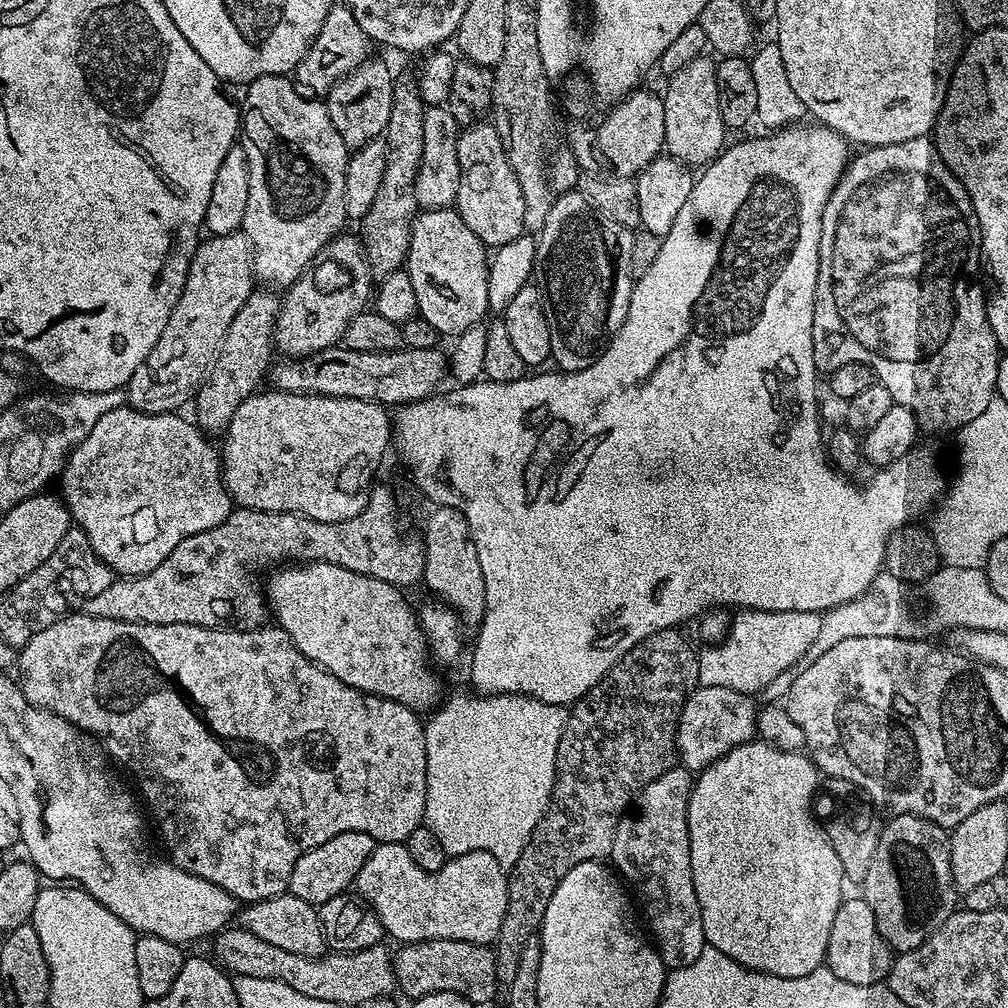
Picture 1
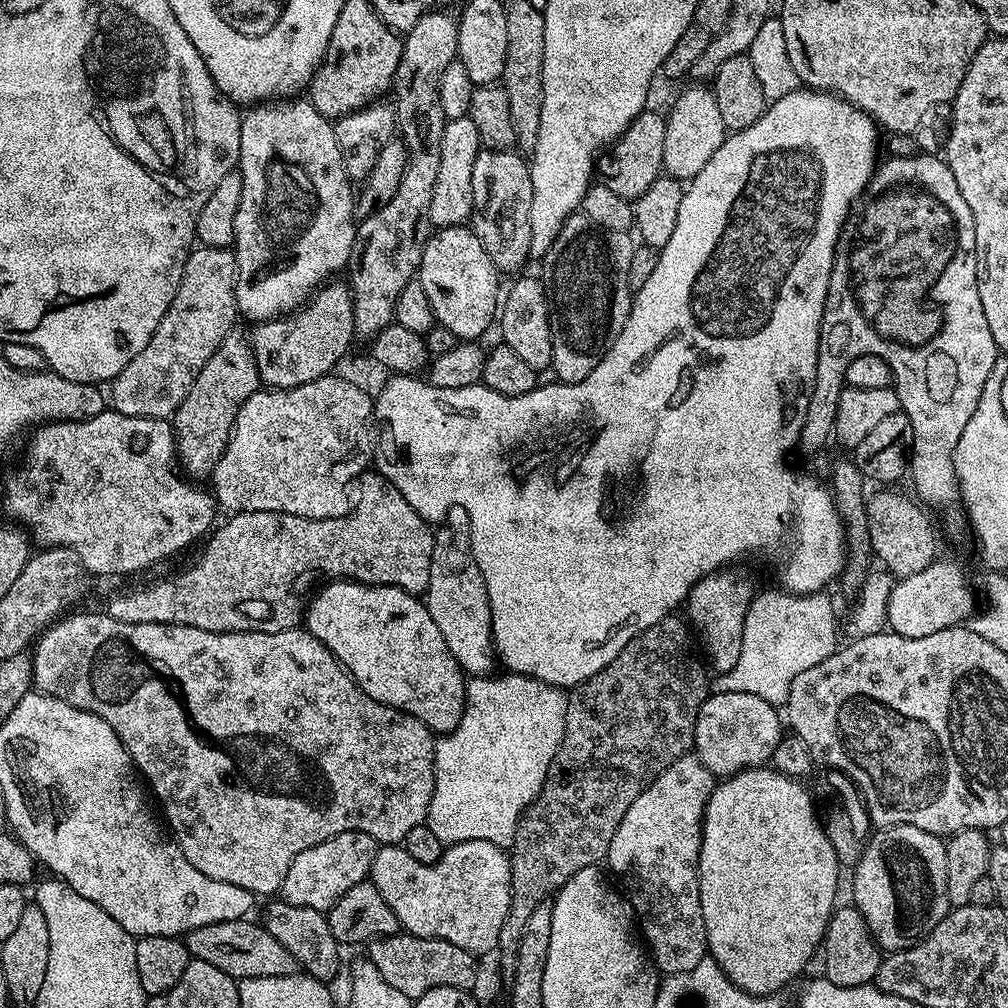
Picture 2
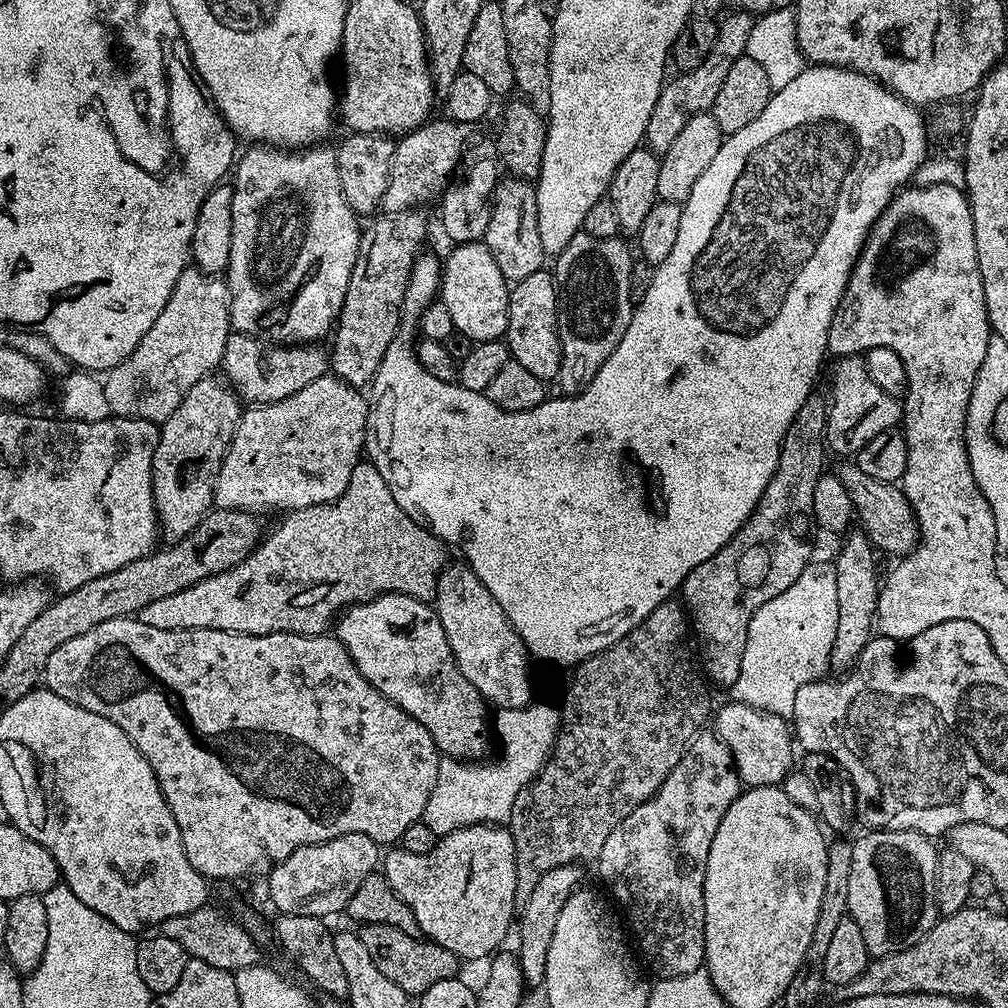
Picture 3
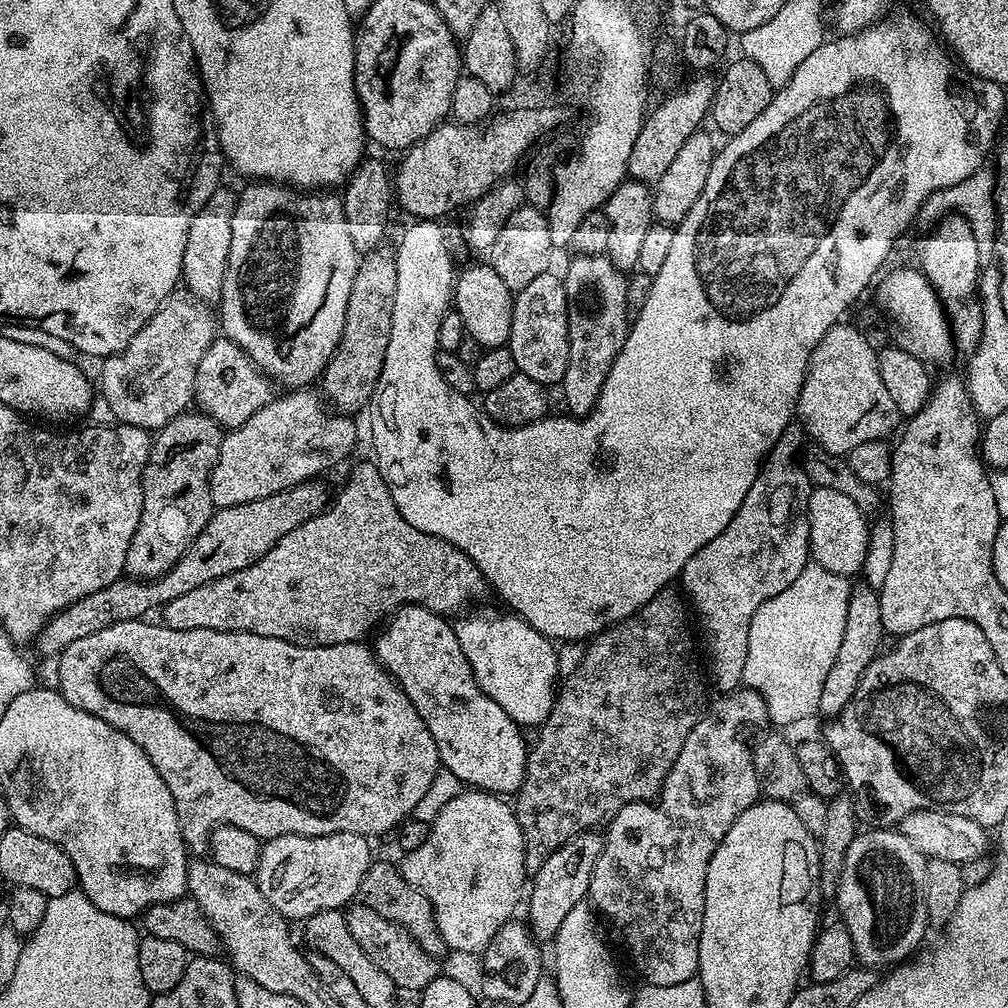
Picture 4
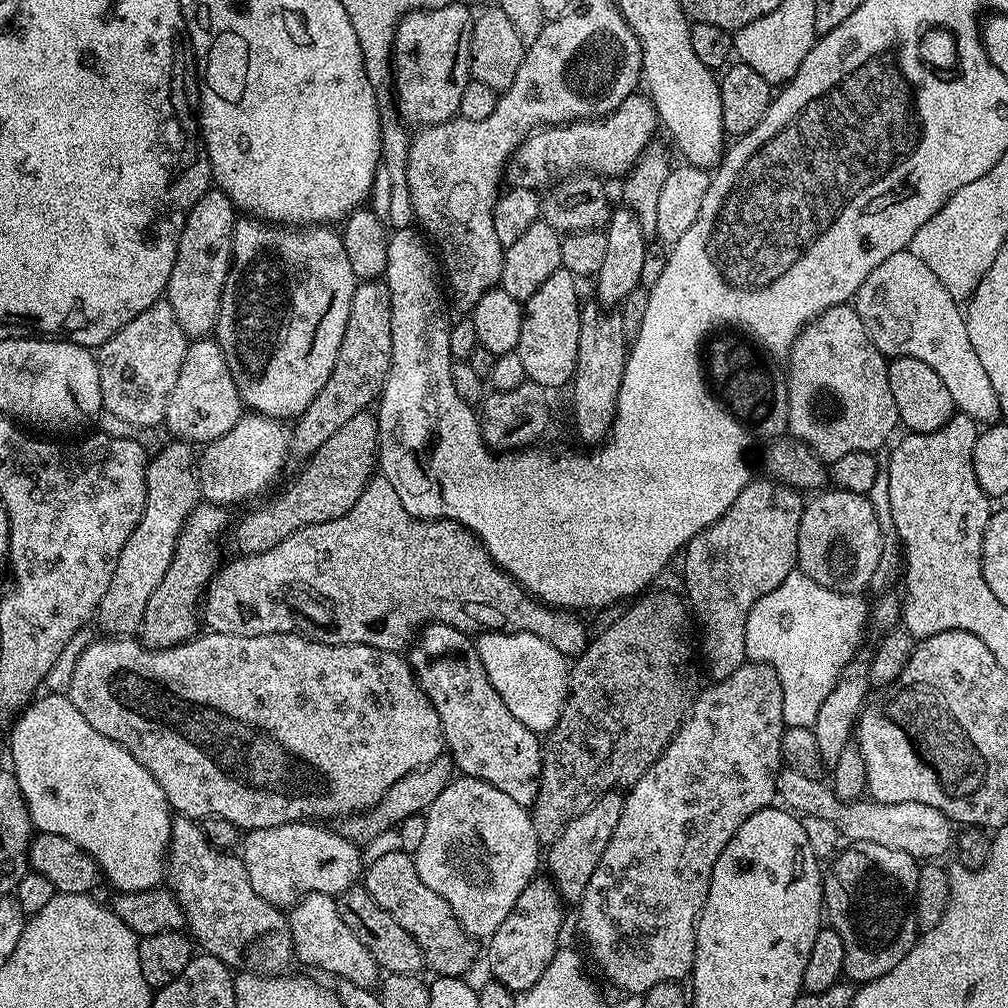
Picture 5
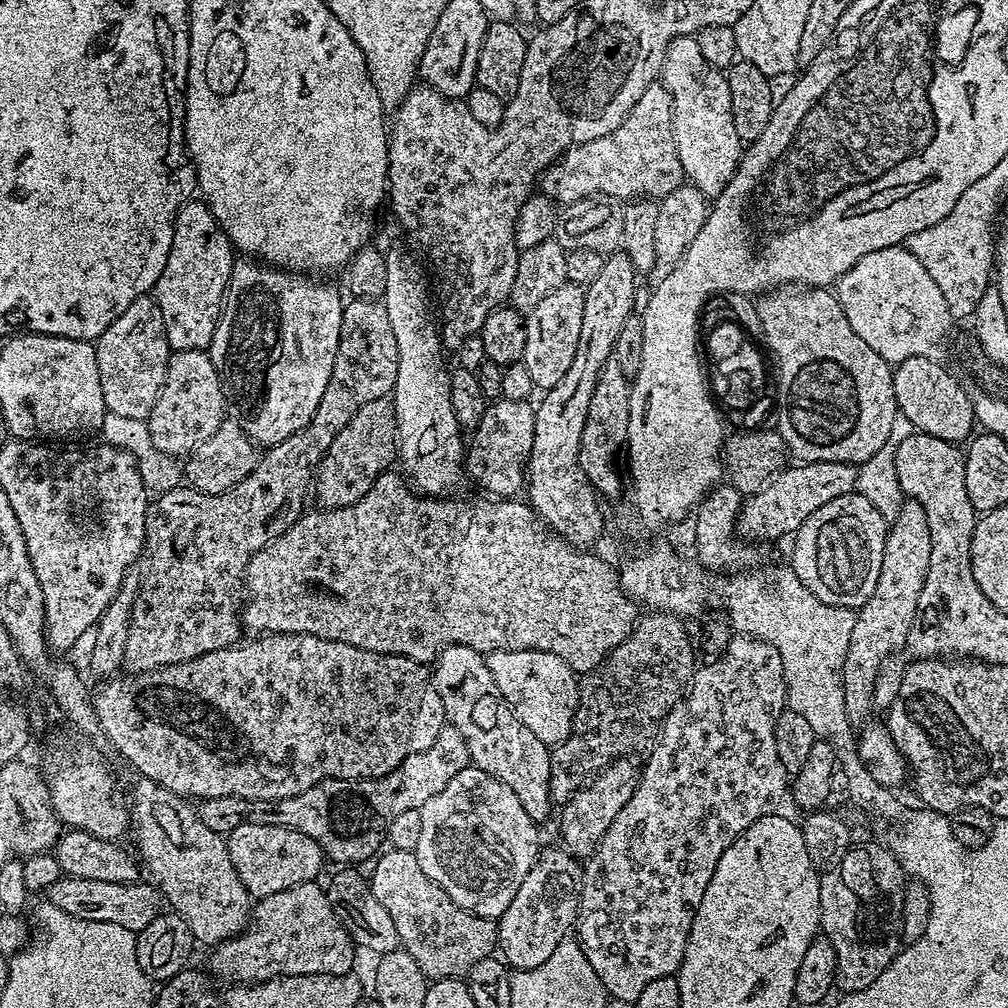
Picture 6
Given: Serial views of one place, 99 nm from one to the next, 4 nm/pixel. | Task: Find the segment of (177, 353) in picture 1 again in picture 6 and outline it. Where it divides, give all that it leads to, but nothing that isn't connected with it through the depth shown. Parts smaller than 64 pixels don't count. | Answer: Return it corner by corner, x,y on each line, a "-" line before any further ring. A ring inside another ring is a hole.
151,295
134,298
94,343
105,409
123,417
147,421
164,385
170,355
162,310
158,310
155,299

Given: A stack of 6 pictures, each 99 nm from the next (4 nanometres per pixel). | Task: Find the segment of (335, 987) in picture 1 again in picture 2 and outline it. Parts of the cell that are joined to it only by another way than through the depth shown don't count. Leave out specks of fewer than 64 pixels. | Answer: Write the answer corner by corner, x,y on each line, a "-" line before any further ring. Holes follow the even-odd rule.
245,918
234,922
210,922
210,926
198,926
198,930
190,930
183,937
184,945
188,947
191,959
210,962
222,974
231,976
239,982
246,978
278,978
279,976
297,975
298,965
294,954
273,938
264,929
263,923
255,919

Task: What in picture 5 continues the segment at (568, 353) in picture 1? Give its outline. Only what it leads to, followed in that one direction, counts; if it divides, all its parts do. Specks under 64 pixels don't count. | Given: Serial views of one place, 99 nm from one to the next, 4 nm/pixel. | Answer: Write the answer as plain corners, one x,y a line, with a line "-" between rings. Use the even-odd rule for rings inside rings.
585,303
580,310
580,333
578,334
578,362
576,373
572,375
570,391
572,391
572,416
576,419
576,432
585,440
585,445
596,446
607,441
612,423
616,417
618,390
622,386
622,374
626,370
630,338
624,333
622,318
615,311
601,306
599,303

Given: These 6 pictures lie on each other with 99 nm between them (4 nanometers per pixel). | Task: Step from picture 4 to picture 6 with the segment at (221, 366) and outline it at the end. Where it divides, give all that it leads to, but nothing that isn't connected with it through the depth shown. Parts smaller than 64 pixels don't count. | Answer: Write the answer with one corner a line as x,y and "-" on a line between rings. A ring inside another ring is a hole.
207,351
172,352
168,357
164,385
147,418
150,442
164,455
184,458
188,453
193,452
202,441
210,438
210,434
214,434
214,430
218,430
218,426
222,426
225,419
226,405
222,394
222,382
218,378
218,370
214,370
214,362
209,358

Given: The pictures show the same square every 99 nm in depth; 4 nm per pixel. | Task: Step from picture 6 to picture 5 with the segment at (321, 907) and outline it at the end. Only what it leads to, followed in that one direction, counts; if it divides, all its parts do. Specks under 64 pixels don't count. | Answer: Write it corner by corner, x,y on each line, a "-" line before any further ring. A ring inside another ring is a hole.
311,892
295,904
287,913
287,918
292,931
295,959
300,959
312,968
321,968
340,980
354,982
354,986
359,988
377,987
382,976
381,969
376,967
375,958
368,953
366,946
362,946
362,942
358,942
358,937
352,933
350,926
342,922
342,914
338,914
338,906
333,897

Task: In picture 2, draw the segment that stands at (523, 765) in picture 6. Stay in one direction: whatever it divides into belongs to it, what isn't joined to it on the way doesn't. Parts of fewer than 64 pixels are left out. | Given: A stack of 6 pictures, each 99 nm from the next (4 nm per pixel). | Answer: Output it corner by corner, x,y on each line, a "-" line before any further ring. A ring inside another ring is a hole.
334,580
325,583
323,587
321,587
319,591
317,591
315,595
307,601
306,630
311,634
311,636
318,638
318,642
325,644
326,647
336,655
341,666
344,667
352,677
354,677
356,685
358,685
366,694
370,694
370,698
374,698
386,706
397,708
406,714
410,714
414,718
418,718
418,722
422,722
434,734
453,732
453,730
458,726
458,722
464,713
466,673
463,668
458,666
454,654
450,654
450,650
446,646
446,638
442,638
442,633
438,631
438,625
434,622
434,618
430,618
430,610
428,609
427,604
424,603
423,599
421,599
419,595
407,592
401,588
395,588
394,586
382,586
381,584
357,584
350,580

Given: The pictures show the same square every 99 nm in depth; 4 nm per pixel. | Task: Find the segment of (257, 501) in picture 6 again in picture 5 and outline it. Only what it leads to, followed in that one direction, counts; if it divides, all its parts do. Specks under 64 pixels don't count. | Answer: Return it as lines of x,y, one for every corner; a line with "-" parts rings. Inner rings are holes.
365,280
357,283
354,298
350,302
350,318
346,322
346,334
342,334
342,346
338,350
334,370
330,374
326,386
322,386
322,390
318,390
318,398
314,398
314,402
310,402
308,409
295,421
296,428
294,424
294,429
291,431
291,455
293,457
301,456
301,458
311,456
318,450
318,446
322,446
322,442
326,442
326,438
330,438
330,434
334,434
334,430
338,430
338,426
350,422
350,418
354,418
354,414
371,409
377,403
381,390
384,389
391,361
392,292
388,289
387,283
380,280
-
204,502
188,515
188,522
176,540
176,553
170,562
170,570
166,570
166,578
158,582
158,590
154,590
154,594
150,594
150,602
146,602
142,640
147,647
172,648
197,635
198,609
209,579
217,575
221,563
220,535
223,534
224,527
225,532
229,527
228,516
224,512
227,511
221,505

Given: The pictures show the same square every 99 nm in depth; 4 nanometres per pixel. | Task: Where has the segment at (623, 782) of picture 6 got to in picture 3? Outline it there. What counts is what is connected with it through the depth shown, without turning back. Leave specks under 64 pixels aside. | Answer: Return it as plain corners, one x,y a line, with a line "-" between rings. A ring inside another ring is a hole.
570,863
550,870
550,874
542,874
538,886
534,886
534,894
522,901
518,927
514,932
514,957
520,964
522,978
529,989
539,989
546,978
546,957
550,954
550,938
554,938
554,930
558,927
558,914
562,914
562,906
566,906
566,902
581,887
580,872
576,868
579,867
575,863

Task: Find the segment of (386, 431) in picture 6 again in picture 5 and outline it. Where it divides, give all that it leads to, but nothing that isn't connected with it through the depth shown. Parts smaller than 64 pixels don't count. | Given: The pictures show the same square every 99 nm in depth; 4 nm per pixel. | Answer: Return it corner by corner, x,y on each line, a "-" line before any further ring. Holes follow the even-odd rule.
371,411
354,414
350,422
338,426
338,430
334,430
334,434
330,434
330,438
326,438
326,442
307,457
305,464
308,465
297,474
296,481
285,492
274,497
269,504
246,513
237,522
236,529
234,524
231,532
237,553
256,556
278,546
282,538
290,538
290,534
299,528
342,518
342,514
362,498
362,490
366,490
368,481
377,471
379,446
378,422

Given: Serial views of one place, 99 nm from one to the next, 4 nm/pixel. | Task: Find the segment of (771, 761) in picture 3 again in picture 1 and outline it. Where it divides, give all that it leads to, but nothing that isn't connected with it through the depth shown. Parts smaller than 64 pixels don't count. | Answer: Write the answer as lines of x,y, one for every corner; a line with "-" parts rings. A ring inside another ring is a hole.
722,686
699,687
691,692
688,700
684,704
684,709
680,711
680,721
676,727
676,754
679,763
693,774
699,774
710,765
720,760
730,750
738,746
747,744
749,740
757,735
756,714
758,704
755,704
753,697
747,692
738,690
726,690

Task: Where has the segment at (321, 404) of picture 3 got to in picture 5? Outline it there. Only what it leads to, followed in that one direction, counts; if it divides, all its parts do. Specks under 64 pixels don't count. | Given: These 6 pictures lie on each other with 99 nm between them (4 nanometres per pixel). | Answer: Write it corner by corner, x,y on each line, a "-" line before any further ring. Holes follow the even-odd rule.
244,414
222,438
203,445
198,456
200,494
207,503
240,504
268,488
290,460
292,433
287,423
259,414

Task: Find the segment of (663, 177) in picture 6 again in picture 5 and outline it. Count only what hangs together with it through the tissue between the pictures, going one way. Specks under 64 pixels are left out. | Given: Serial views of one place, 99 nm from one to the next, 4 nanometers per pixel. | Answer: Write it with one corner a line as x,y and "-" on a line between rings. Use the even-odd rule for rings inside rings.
647,94
628,96
608,116
599,120
577,120
571,124
545,126
527,136
506,165
506,180
514,188
547,190
571,177
585,173
597,177
623,178
635,166
645,148
653,143
658,129
656,107

